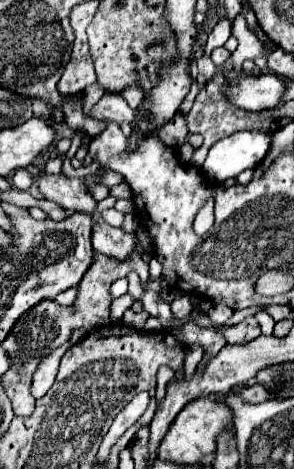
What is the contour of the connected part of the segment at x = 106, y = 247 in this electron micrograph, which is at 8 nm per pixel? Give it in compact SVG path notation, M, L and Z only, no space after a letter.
M101 219L95 223L93 247L97 253L113 257L113 259L127 259L131 251L135 251L135 233L125 233L123 229L115 229L105 225Z

